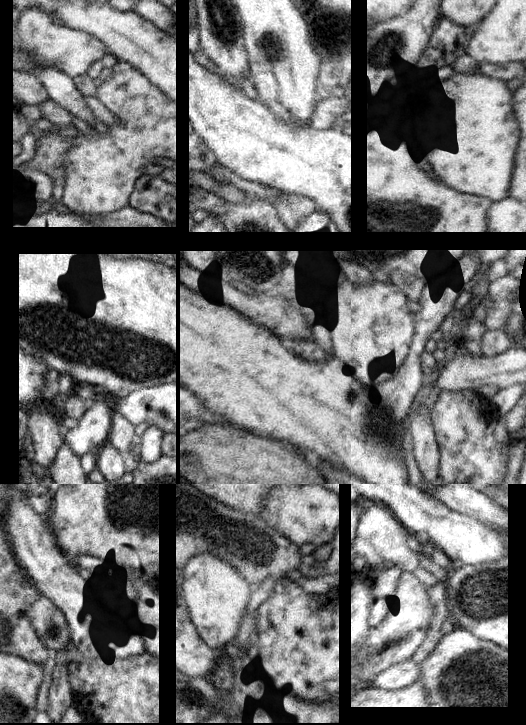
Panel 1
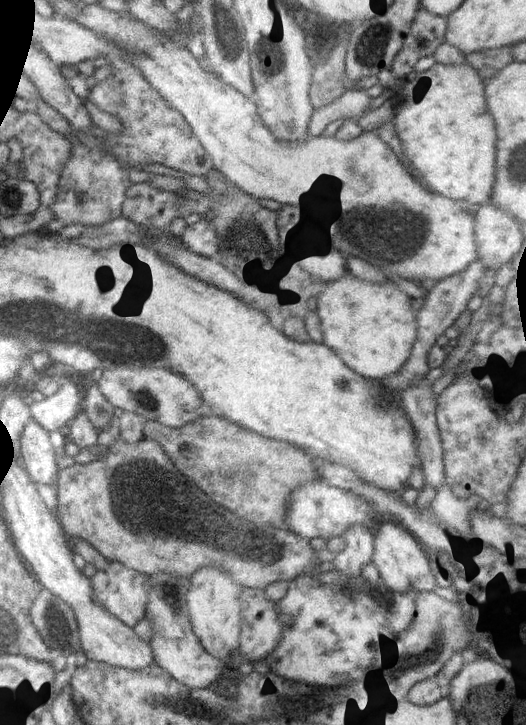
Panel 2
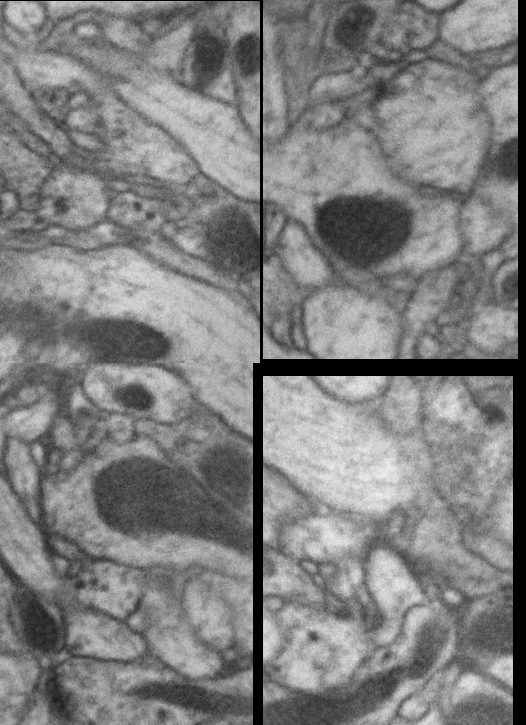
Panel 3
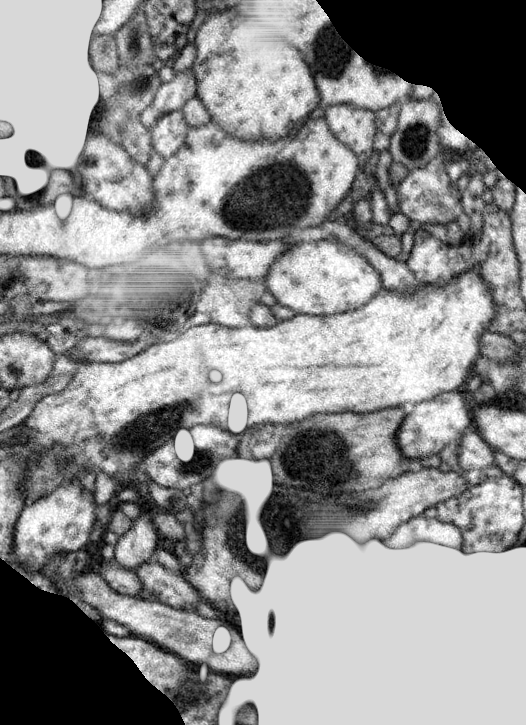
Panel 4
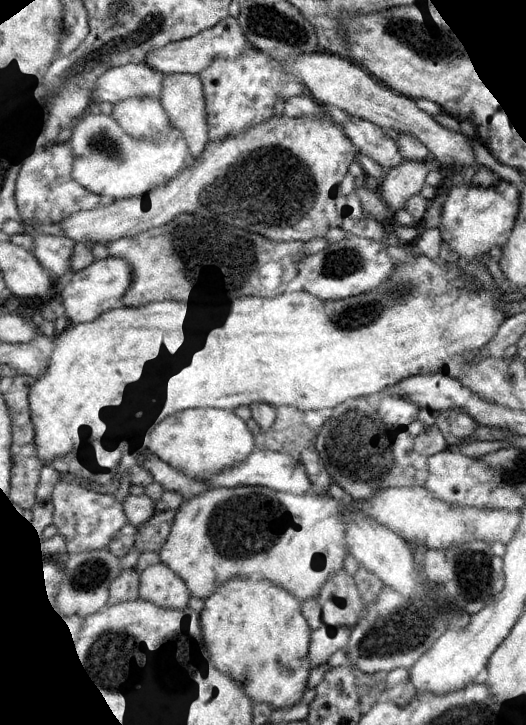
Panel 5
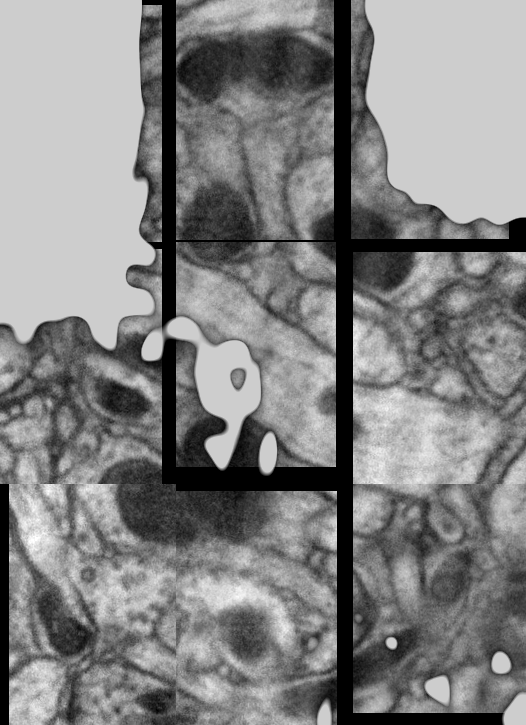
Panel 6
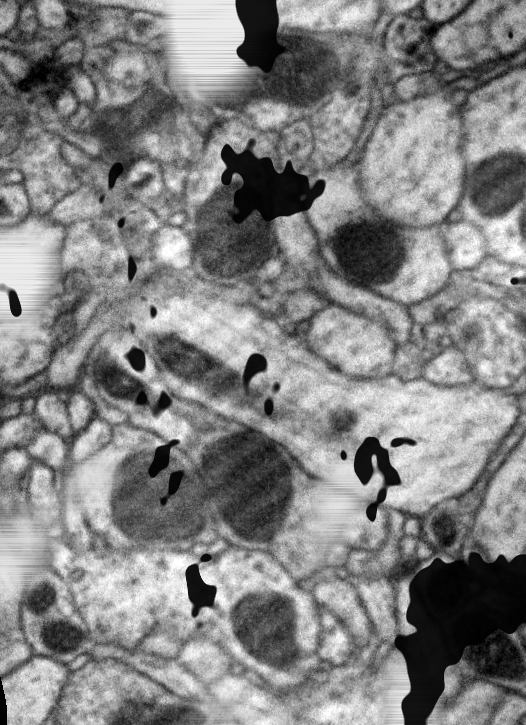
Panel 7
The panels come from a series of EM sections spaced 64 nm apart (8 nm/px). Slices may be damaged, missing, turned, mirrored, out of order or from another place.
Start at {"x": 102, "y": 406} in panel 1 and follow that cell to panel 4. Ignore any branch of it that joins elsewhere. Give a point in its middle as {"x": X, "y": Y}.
{"x": 134, "y": 547}

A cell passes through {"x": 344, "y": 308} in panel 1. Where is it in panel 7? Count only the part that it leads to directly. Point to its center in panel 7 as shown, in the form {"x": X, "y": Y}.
{"x": 353, "y": 346}

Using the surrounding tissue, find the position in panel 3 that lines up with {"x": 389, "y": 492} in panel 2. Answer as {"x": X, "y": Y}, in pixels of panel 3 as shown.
{"x": 375, "y": 515}

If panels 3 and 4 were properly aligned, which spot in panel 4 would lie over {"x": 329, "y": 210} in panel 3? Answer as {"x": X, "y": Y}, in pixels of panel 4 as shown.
{"x": 228, "y": 203}

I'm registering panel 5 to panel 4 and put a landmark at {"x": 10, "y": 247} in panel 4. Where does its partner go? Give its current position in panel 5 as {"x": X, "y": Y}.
{"x": 502, "y": 513}

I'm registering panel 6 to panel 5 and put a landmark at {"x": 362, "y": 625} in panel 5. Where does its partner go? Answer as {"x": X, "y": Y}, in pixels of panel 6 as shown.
{"x": 322, "y": 91}

